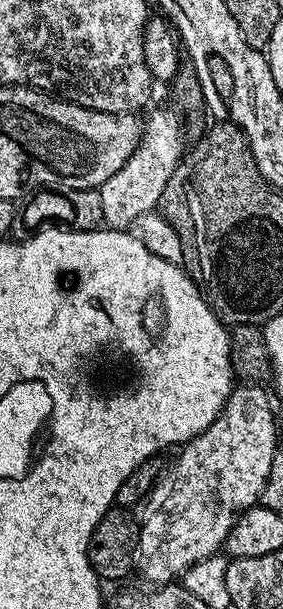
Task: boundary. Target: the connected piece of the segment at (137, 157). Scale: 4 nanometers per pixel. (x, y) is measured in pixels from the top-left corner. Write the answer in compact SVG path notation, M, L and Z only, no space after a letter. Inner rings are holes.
M158 109L150 118L145 118L142 142L136 151L98 189L102 204L102 219L109 228L129 230L132 219L145 213L153 213L165 198L168 179L177 171L182 153L182 121L170 109Z

